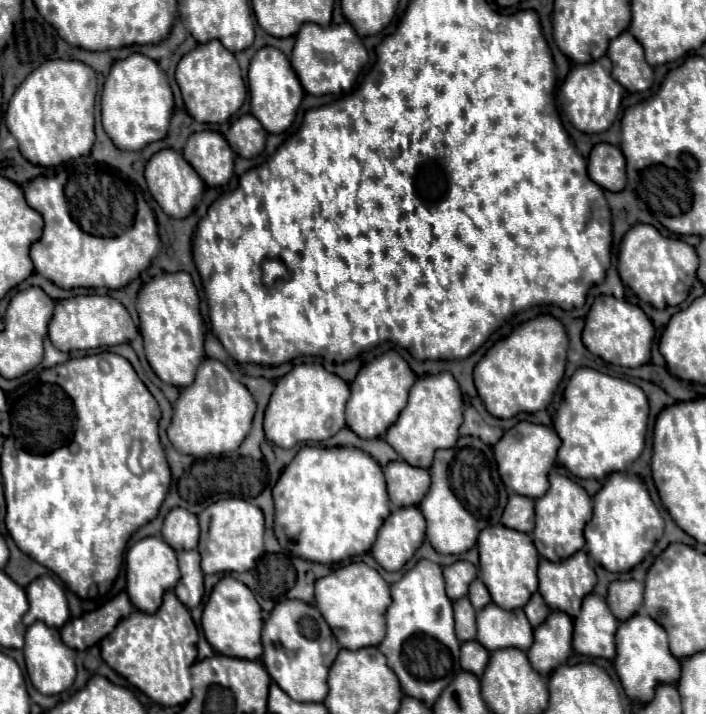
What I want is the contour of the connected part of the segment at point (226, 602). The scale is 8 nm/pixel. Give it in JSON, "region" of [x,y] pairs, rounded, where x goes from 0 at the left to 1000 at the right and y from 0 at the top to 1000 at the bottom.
{"region":[[[317,807],[300,826],[289,860],[286,880],[297,905],[312,916],[329,916],[334,922],[365,924],[368,922],[368,882],[371,882],[371,852],[363,843],[357,826],[329,807]]]}

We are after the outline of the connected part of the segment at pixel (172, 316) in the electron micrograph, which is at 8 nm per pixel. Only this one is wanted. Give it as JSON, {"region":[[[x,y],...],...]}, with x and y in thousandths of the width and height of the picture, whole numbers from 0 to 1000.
{"region":[[[266,381],[227,384],[201,401],[193,423],[197,464],[204,473],[207,501],[221,527],[244,541],[261,543],[275,535],[278,515],[289,501],[289,465],[283,417]]]}

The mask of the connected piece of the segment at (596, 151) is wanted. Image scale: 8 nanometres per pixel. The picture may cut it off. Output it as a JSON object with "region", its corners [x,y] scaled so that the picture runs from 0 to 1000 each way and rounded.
{"region":[[[850,199],[839,207],[833,221],[833,244],[836,249],[864,266],[878,269],[887,261],[887,224],[875,204],[867,204],[861,199]]]}

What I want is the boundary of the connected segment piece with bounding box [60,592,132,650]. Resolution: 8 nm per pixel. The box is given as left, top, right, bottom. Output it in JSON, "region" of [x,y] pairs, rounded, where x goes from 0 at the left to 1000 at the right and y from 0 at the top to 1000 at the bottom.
{"region":[[[170,829],[139,854],[122,857],[105,868],[99,866],[85,880],[85,888],[91,899],[96,899],[96,905],[108,910],[122,910],[139,902],[150,888],[156,888],[159,880],[167,874],[167,868],[181,863],[184,857],[187,857],[187,843],[178,829]]]}

